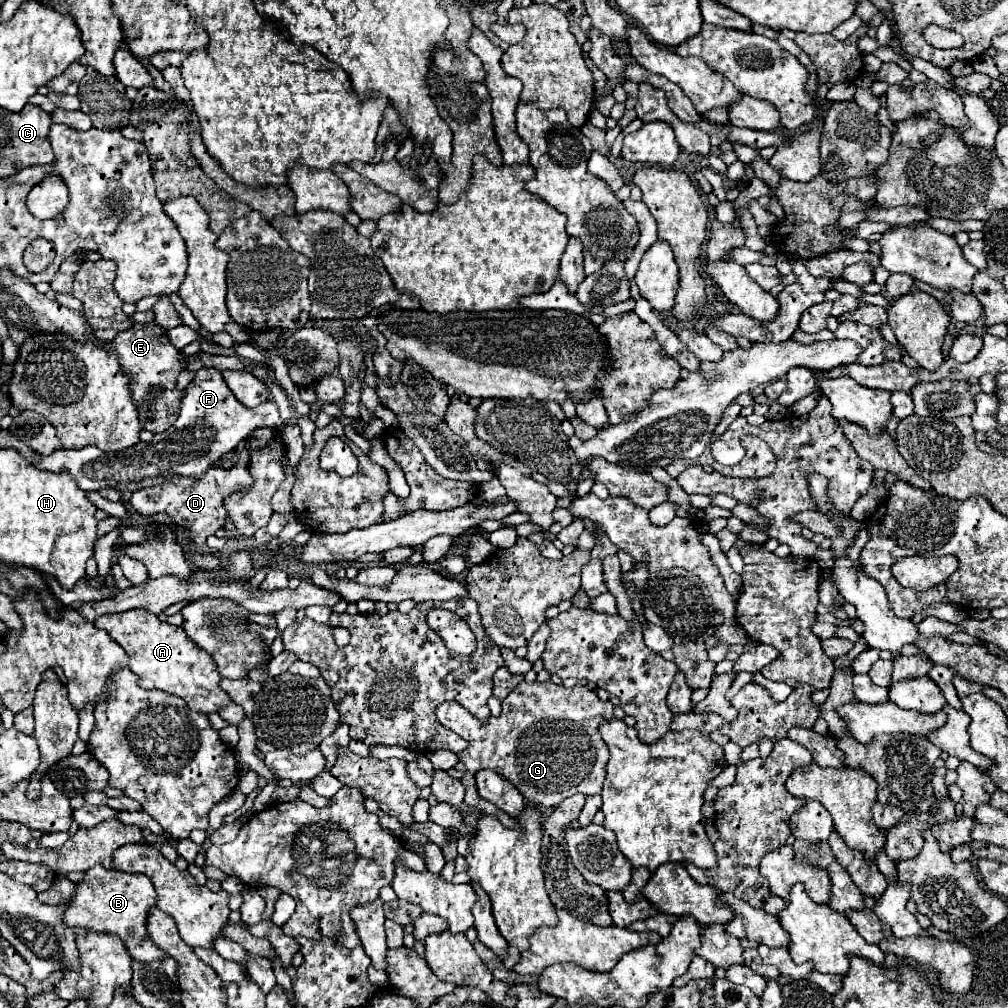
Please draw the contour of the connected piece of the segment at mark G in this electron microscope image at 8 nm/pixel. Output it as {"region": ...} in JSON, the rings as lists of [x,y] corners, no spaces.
{"region":[[[548,680],[548,682],[530,682],[530,684],[520,682],[502,702],[502,714],[498,718],[492,716],[484,724],[456,702],[440,704],[436,710],[436,716],[452,732],[468,740],[470,746],[458,754],[460,762],[466,766],[468,772],[476,774],[484,768],[490,768],[498,772],[500,776],[508,778],[508,782],[520,790],[520,794],[526,798],[528,804],[554,808],[562,800],[574,794],[584,794],[584,796],[600,794],[602,782],[606,776],[606,762],[610,754],[608,754],[608,746],[604,744],[598,732],[598,726],[604,720],[612,720],[612,710],[614,710],[614,704],[610,700],[606,702],[600,700],[596,692],[590,690],[588,686],[576,684],[574,688],[564,688]]]}

